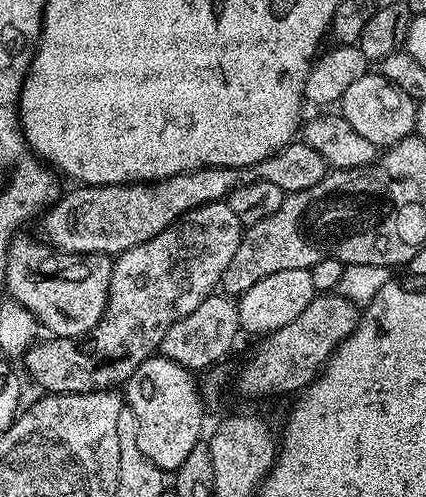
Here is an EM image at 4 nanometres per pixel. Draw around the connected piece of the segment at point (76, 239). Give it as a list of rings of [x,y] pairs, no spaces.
[[[292,142],[286,144],[277,154],[265,158],[256,164],[250,164],[244,168],[198,168],[196,172],[183,172],[179,176],[171,176],[168,180],[156,180],[149,184],[88,184],[75,186],[72,192],[64,191],[59,199],[42,213],[43,232],[46,243],[52,248],[58,248],[60,252],[74,252],[89,256],[110,256],[112,258],[119,253],[137,246],[141,242],[149,242],[161,230],[172,227],[189,210],[200,208],[203,204],[226,200],[232,192],[238,188],[244,188],[247,184],[255,184],[258,180],[268,180],[273,186],[281,186],[285,194],[309,190],[309,186],[317,186],[329,175],[329,165],[313,146],[306,142]]]

